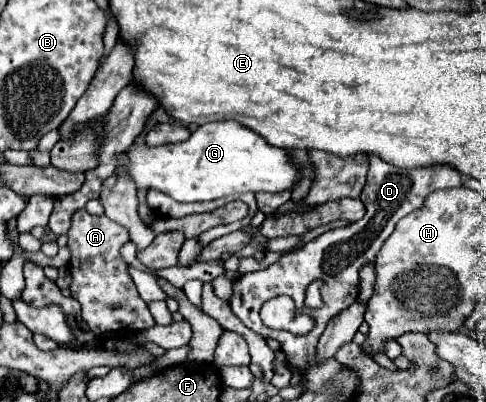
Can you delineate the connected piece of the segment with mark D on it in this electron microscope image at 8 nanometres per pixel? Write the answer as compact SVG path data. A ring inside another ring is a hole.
M373 155L369 157L369 161L371 165L369 165L369 175L367 175L367 185L361 193L361 201L367 209L363 219L351 223L349 227L327 231L315 241L309 241L305 247L281 255L281 259L273 263L271 267L257 271L257 273L241 275L233 283L233 297L229 299L233 313L255 333L277 339L287 357L287 363L291 367L301 369L303 373L307 373L311 369L311 363L315 361L315 347L327 323L357 301L359 283L361 283L359 271L363 265L375 263L375 257L381 251L383 243L393 233L395 223L401 217L409 215L411 211L419 209L431 191L453 189L461 185L461 175L457 171L451 171L451 167L427 167L427 169L407 171L407 169L391 167L389 163L383 163L383 159L375 159ZM313 281L323 281L321 297L325 305L321 309L305 309L303 305L305 289ZM279 295L289 295L291 299L295 299L297 312L307 313L309 317L315 319L315 327L307 335L293 335L287 331L279 331L263 325L259 317L261 305Z

